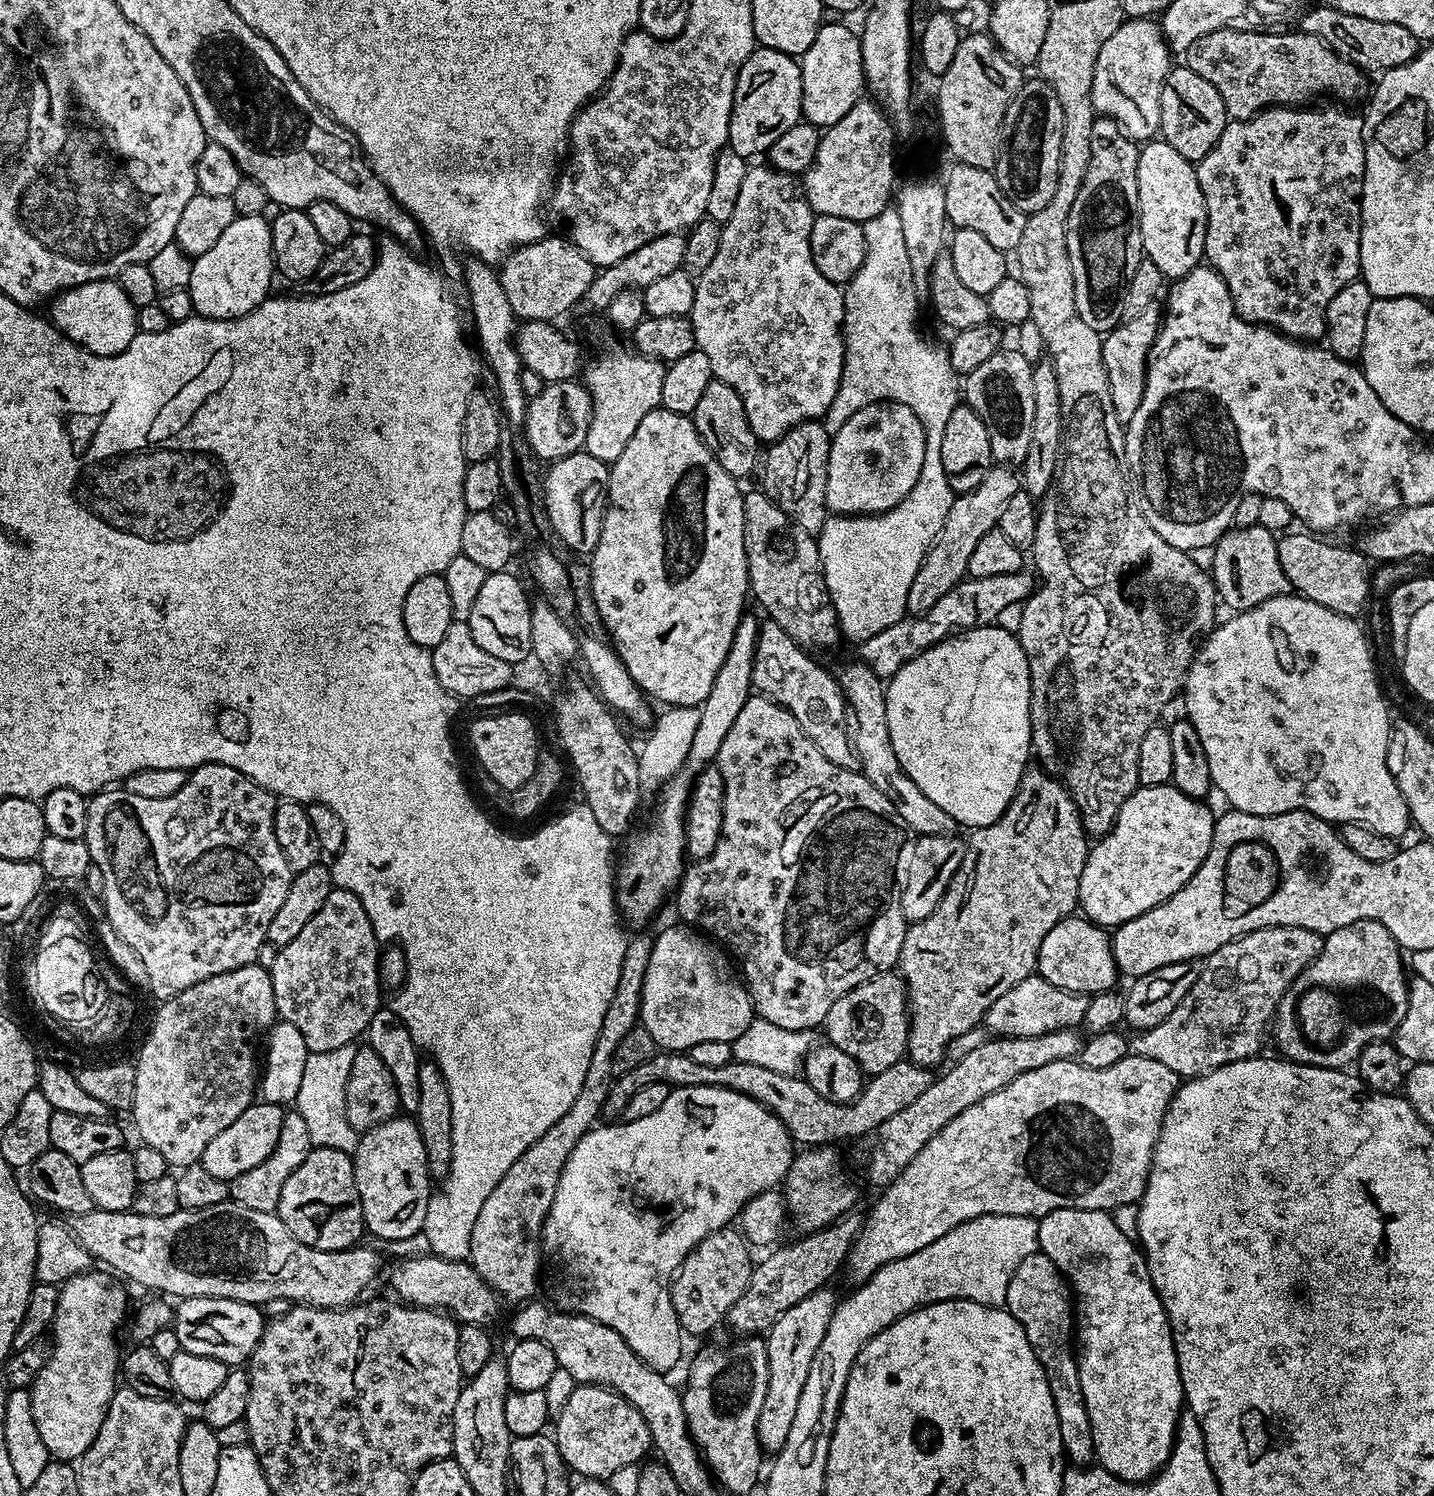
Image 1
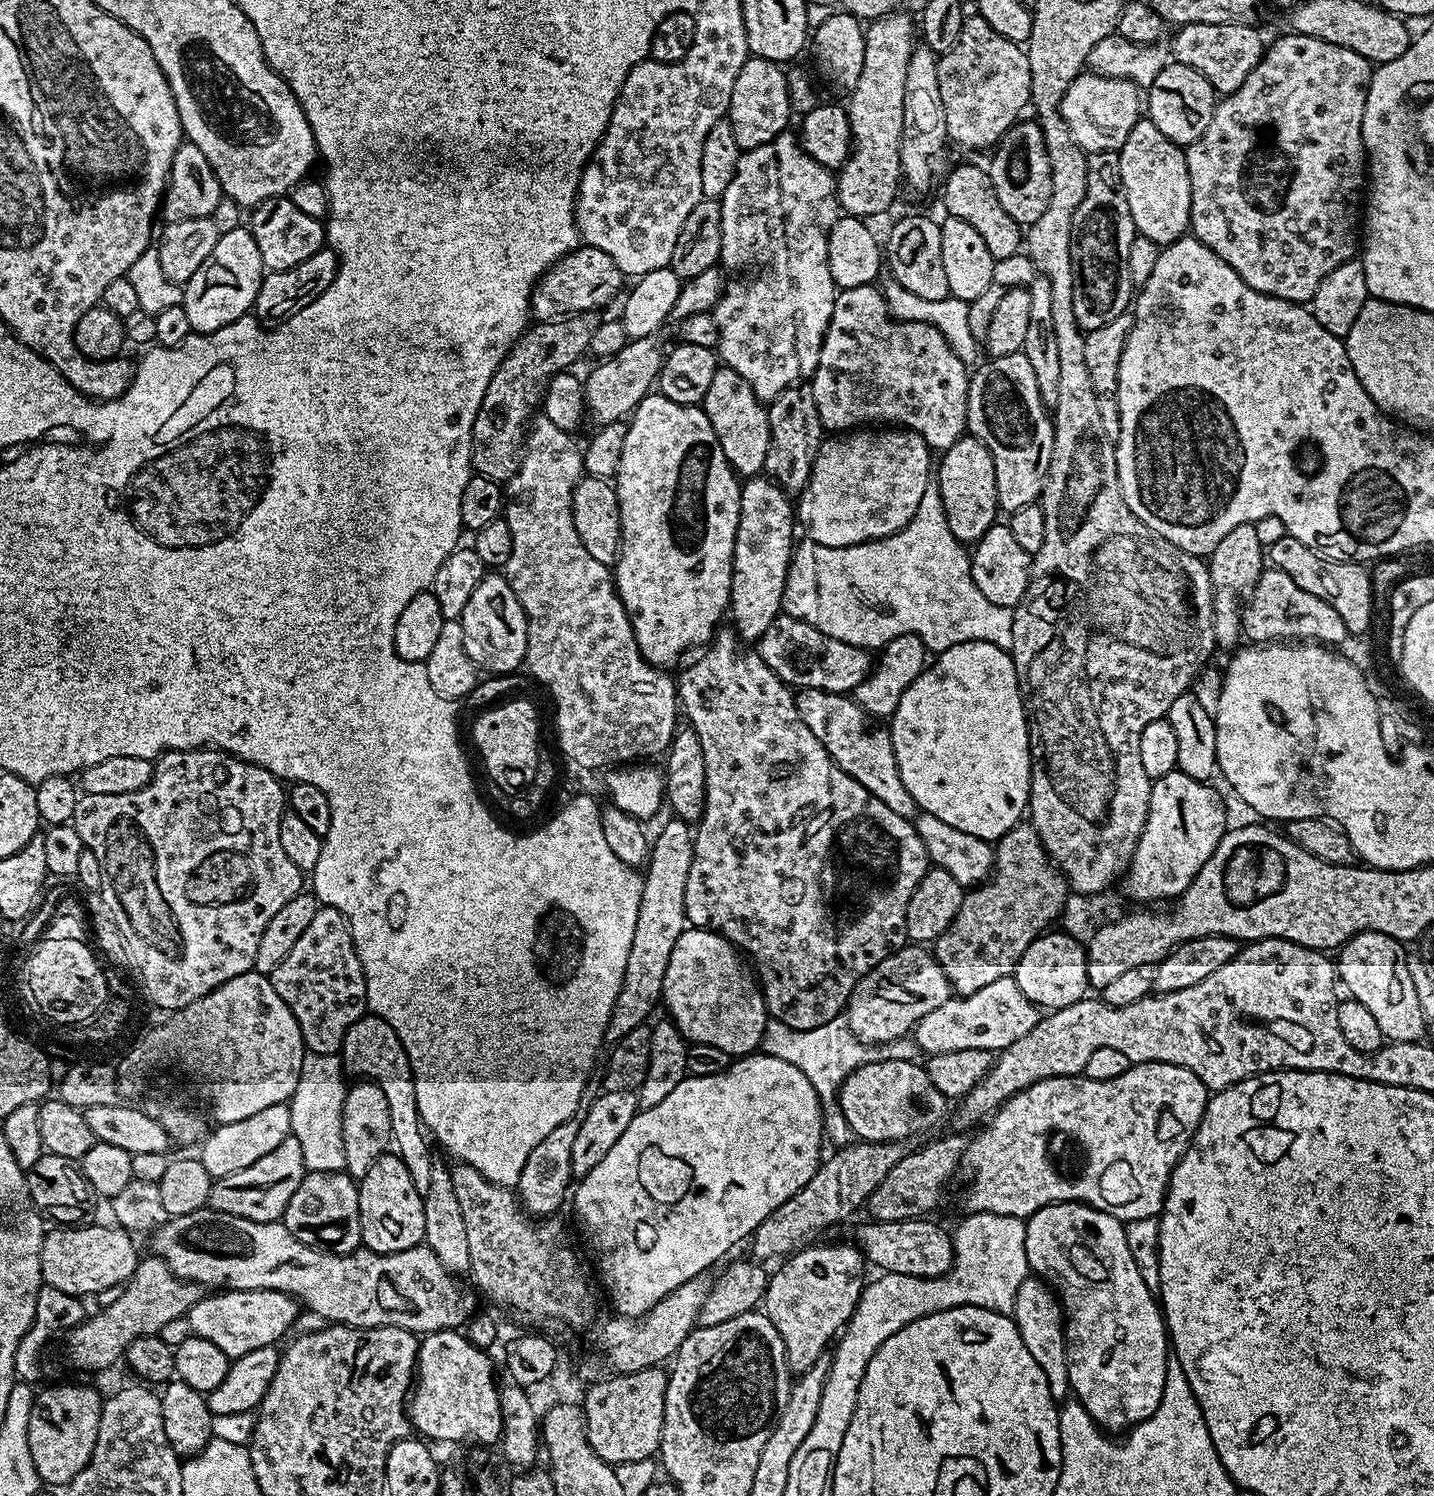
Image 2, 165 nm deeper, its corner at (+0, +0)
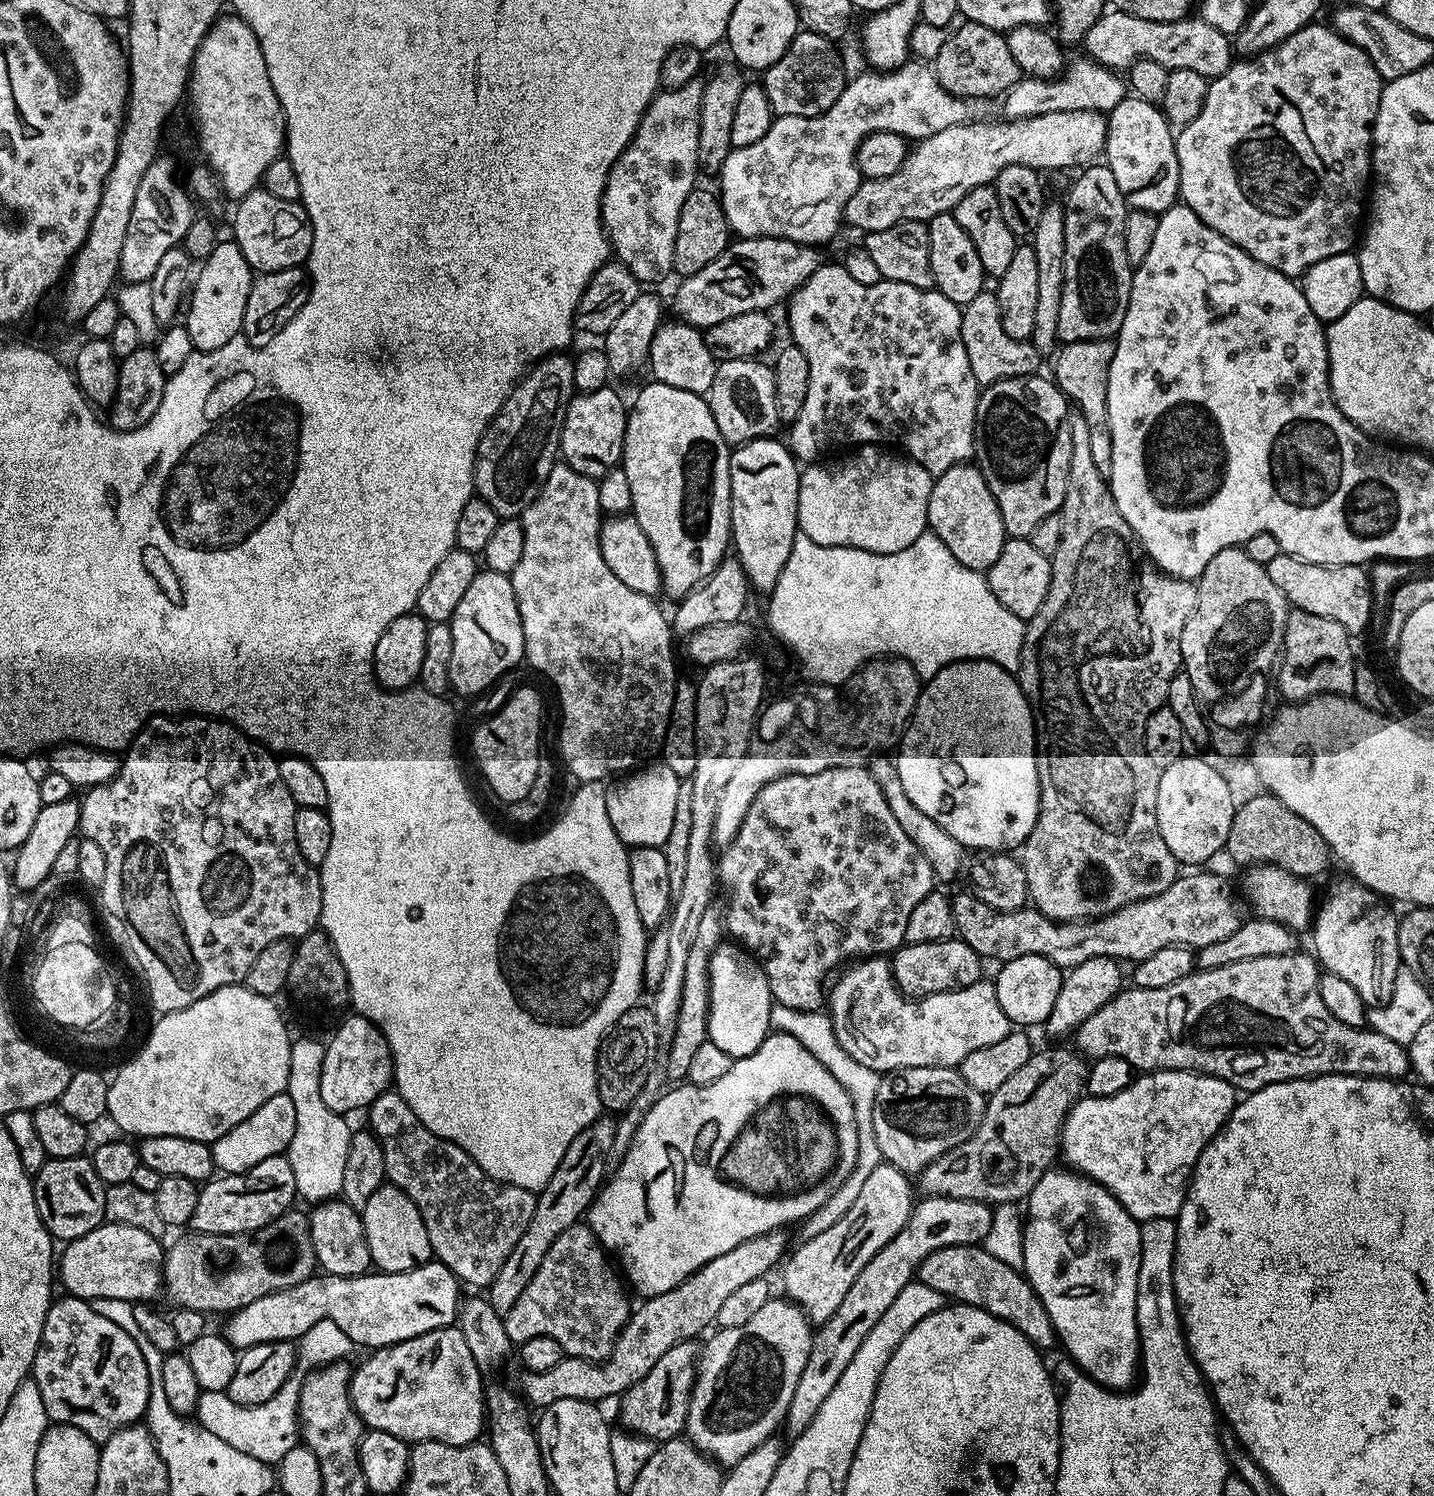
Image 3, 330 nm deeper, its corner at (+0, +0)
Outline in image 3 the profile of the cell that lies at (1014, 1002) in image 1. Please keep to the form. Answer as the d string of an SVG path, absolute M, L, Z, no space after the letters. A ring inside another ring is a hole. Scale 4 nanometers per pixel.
M860 958L851 966L845 967L839 975L835 977L836 985L833 988L831 985L826 996L826 1012L832 1017L838 1042L846 1050L846 1054L850 1054L850 1058L862 1062L862 1066L870 1066L870 1070L881 1074L918 1066L956 1068L968 1054L984 1046L993 1046L1002 1038L1006 1038L1010 1031L1010 1022L1002 1006L998 1006L996 985L988 978L974 982L974 986L954 988L951 992L906 998L894 982L892 965L887 959Z

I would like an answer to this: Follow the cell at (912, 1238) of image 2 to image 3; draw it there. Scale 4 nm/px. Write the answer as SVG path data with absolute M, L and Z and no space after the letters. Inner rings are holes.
M980 1244L946 1246L942 1250L934 1250L934 1254L920 1263L918 1280L931 1292L942 1294L949 1301L981 1308L1013 1324L1037 1349L1045 1350L1052 1343L1057 1343L1058 1337L1050 1322L1050 1314L1046 1314L1046 1306L1042 1306L1027 1276L1021 1269L1006 1266L1006 1262L994 1258L994 1254L987 1252Z

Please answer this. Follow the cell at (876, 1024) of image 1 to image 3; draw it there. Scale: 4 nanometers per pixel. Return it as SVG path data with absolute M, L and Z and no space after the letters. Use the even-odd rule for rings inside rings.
M962 939L939 940L901 944L891 953L892 977L908 998L933 996L939 992L951 992L954 988L974 986L985 975L985 961Z

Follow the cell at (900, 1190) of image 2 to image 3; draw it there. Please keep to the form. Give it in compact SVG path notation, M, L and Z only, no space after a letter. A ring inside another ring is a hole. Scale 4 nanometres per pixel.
M1075 1047L1044 1048L1033 1051L1024 1066L1017 1071L998 1090L987 1097L984 1117L978 1130L957 1148L942 1154L930 1166L918 1174L918 1188L924 1196L945 1196L946 1198L966 1198L977 1200L989 1206L1016 1204L1027 1201L1028 1196L1038 1186L1038 1182L1058 1160L1060 1151L1060 1127L1068 1116L1072 1105L1085 1095L1088 1083L1089 1061Z

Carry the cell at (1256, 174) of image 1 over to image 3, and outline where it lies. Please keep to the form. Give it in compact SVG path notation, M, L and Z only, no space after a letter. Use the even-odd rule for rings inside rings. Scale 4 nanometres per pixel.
M1320 23L1307 24L1305 28L1290 34L1290 38L1286 38L1281 44L1275 44L1259 56L1237 59L1221 76L1215 77L1209 83L1206 102L1202 102L1198 118L1183 125L1175 133L1182 203L1194 210L1194 214L1198 214L1198 218L1202 218L1202 222L1206 222L1210 230L1222 234L1222 238L1250 254L1250 258L1262 262L1262 266L1270 266L1293 278L1303 277L1304 272L1314 266L1314 262L1322 262L1322 258L1330 258L1330 254L1353 251L1357 243L1358 233L1362 228L1362 217L1366 212L1366 197L1370 192L1372 128L1376 125L1378 106L1385 85L1374 62L1366 58L1362 49L1348 40L1343 40L1327 23Z

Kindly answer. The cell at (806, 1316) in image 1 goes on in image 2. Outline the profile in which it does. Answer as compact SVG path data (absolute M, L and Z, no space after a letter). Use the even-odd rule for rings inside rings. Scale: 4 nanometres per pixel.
M851 1243L848 1244L820 1244L817 1248L805 1246L787 1257L781 1263L784 1265L768 1277L768 1288L764 1291L762 1311L770 1318L774 1330L778 1330L782 1338L784 1360L788 1363L789 1373L805 1372L829 1349L841 1329L851 1321L856 1303L862 1298L866 1280L860 1275L863 1274L864 1268L866 1269L866 1260L859 1248Z

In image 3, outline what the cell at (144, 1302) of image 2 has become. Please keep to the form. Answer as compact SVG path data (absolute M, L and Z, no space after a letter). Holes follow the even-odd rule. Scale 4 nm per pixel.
M289 1210L283 1212L274 1222L253 1232L243 1232L233 1236L215 1236L205 1232L185 1231L172 1245L167 1245L162 1256L162 1292L172 1306L189 1308L205 1314L224 1312L231 1314L242 1306L250 1306L257 1298L266 1298L266 1294L274 1294L278 1290L286 1290L290 1286L298 1286L298 1282L306 1282L317 1271L314 1242L310 1238L309 1213Z

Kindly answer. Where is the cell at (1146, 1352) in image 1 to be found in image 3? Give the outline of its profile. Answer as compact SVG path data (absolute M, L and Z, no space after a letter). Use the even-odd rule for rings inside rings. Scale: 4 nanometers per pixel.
M1049 1170L1040 1179L1038 1186L1028 1196L1026 1201L1026 1219L1024 1220L1024 1267L1022 1269L1027 1276L1030 1286L1038 1294L1042 1306L1046 1306L1046 1314L1050 1314L1050 1322L1054 1326L1059 1343L1064 1343L1067 1359L1073 1360L1077 1366L1087 1374L1091 1380L1098 1382L1103 1388L1113 1390L1128 1390L1133 1387L1138 1376L1138 1365L1142 1360L1140 1350L1140 1331L1136 1321L1136 1304L1140 1291L1140 1225L1141 1221L1134 1219L1098 1182L1094 1182L1089 1176L1085 1176L1075 1170L1063 1170L1056 1172Z

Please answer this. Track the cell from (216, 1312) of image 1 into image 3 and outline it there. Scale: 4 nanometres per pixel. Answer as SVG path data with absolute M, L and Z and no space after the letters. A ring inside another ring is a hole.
M433 1258L426 1264L420 1264L414 1270L405 1272L381 1272L369 1270L363 1276L329 1276L314 1274L306 1282L298 1282L298 1286L290 1286L286 1290L278 1290L274 1294L266 1294L266 1298L257 1298L250 1306L242 1306L227 1317L222 1328L222 1335L229 1340L233 1348L243 1350L250 1346L258 1346L262 1342L278 1342L279 1340L299 1341L316 1322L329 1319L338 1324L343 1333L348 1334L353 1345L360 1344L367 1350L390 1348L393 1344L418 1338L430 1330L451 1328L457 1323L462 1303L462 1285L456 1275L446 1265Z

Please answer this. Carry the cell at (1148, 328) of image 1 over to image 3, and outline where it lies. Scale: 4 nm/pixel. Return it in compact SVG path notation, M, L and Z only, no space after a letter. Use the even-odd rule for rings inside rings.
M1083 340L1070 342L1055 353L1056 376L1054 383L1074 405L1075 411L1086 418L1086 426L1090 426L1090 451L1094 457L1094 466L1105 474L1112 470L1112 439L1108 425L1108 379L1110 378L1110 362L1114 358L1115 343L1107 340Z

